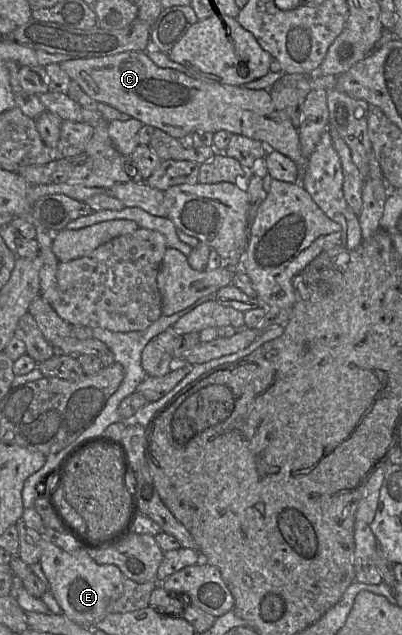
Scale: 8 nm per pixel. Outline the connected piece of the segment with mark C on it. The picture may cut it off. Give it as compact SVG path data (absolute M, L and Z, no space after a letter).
M144 51L73 58L59 63L59 66L93 100L106 103L175 139L179 140L191 132L215 133L223 130L258 140L267 149L289 157L301 169L305 166L306 160L300 151L299 130L287 114L276 109L267 89L251 90L198 80L175 69L158 67Z

